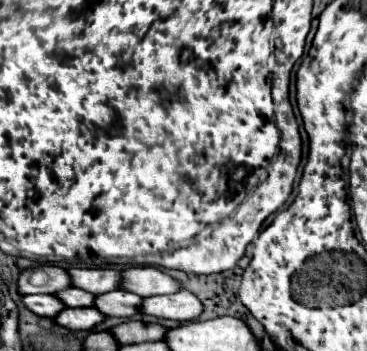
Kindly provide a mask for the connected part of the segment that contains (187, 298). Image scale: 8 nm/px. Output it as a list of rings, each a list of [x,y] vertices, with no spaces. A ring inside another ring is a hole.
[[[180,290],[176,294],[168,296],[150,296],[144,298],[142,312],[158,318],[170,318],[170,320],[196,320],[204,312],[204,304],[200,304],[198,296],[194,296],[188,290]]]

